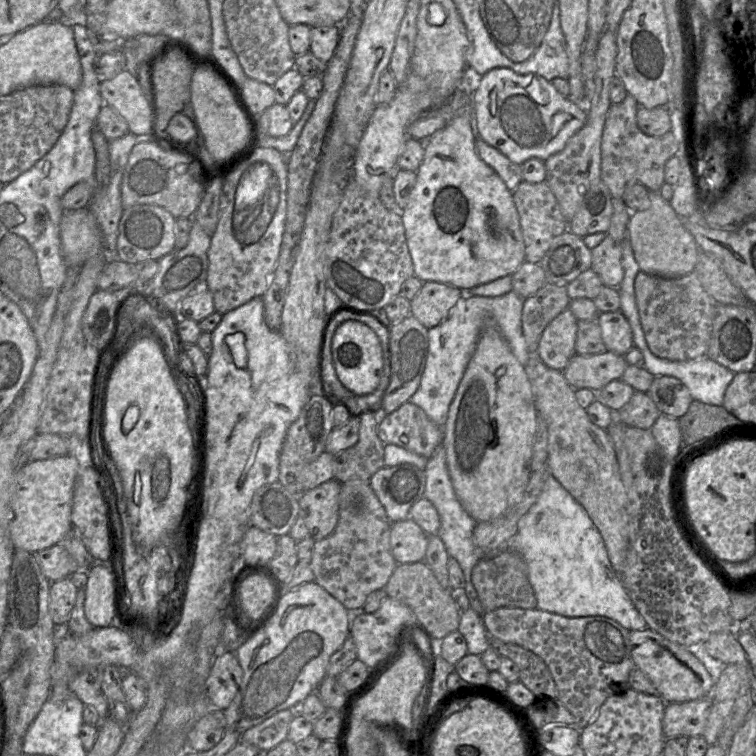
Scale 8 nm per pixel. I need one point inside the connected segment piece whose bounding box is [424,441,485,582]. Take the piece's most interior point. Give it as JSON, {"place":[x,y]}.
{"place":[456,531]}

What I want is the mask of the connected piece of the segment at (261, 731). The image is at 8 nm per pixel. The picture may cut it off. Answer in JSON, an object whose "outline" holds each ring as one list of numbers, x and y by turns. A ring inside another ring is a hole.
{"outline":[[289,708,281,710,246,730,239,741,256,746,261,751,267,752,287,739,291,721,296,715,297,709]]}

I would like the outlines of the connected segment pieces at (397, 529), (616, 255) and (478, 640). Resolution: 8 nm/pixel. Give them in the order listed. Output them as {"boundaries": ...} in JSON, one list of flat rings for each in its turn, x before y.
{"boundaries":[[[411,517,392,523,390,547,397,564,424,561,428,543,429,536]],[[607,234,606,238,591,250,591,268,598,274,604,286,619,288,623,281,622,242]],[[471,607,461,613,458,631,466,640,469,654,481,656,490,647,490,636,485,629,482,615]]]}

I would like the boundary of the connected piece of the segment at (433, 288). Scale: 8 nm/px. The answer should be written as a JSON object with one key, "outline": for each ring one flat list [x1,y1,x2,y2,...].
{"outline":[[423,282,417,295,410,301,411,315,427,329,442,323,450,314,463,291,438,282]]}

